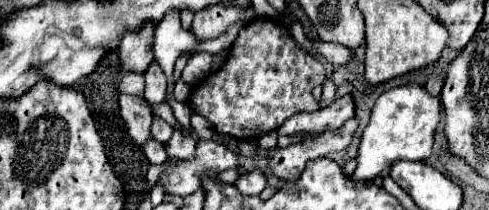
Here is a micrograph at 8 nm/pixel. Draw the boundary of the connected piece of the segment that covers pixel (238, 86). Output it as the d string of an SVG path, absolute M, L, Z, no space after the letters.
M259 17L237 35L227 63L197 85L191 109L209 119L219 133L255 139L275 131L295 113L317 111L319 103L313 99L312 91L323 84L325 77L325 65L299 49L289 31L283 31L269 17Z

